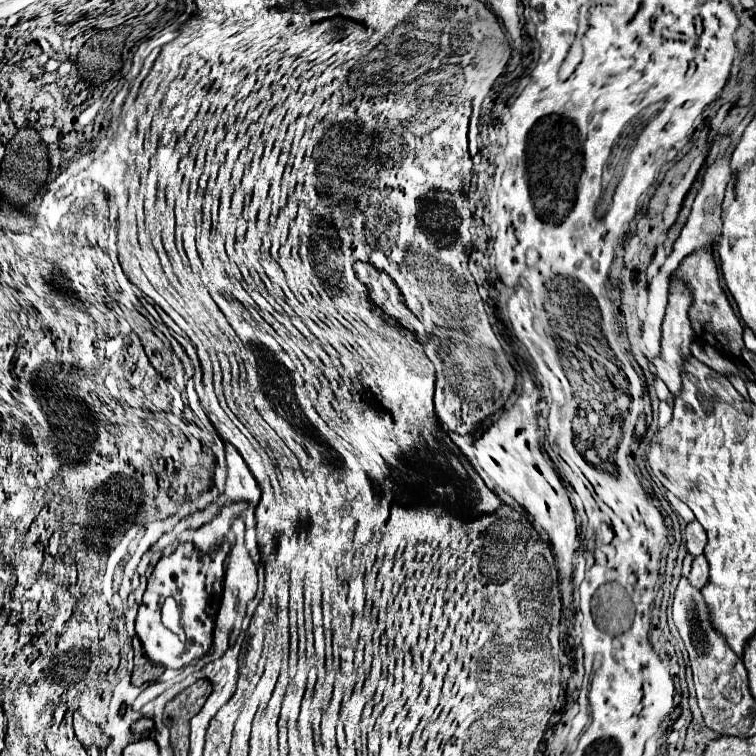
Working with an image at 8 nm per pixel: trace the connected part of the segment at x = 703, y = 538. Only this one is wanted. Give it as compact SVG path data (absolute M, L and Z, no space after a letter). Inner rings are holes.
M693 520L693 522L687 524L685 536L687 536L687 544L685 544L687 546L687 552L693 554L693 556L703 554L703 548L707 544L707 534L705 534L703 526L697 520Z

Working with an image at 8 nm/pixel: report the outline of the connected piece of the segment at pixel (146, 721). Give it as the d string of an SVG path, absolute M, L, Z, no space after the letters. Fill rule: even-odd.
M141 718L138 721L136 721L132 727L131 730L134 734L134 738L140 739L142 737L142 734L146 731L150 731L154 726L154 722L150 718Z

